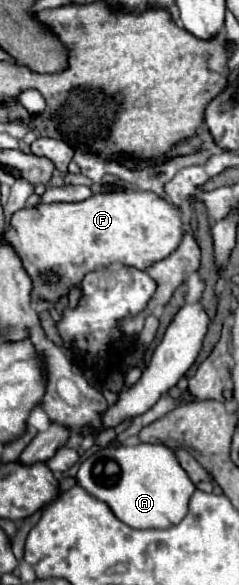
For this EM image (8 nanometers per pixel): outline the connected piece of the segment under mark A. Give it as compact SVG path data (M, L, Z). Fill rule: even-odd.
M140 442L136 446L108 446L80 464L76 480L88 494L106 502L118 516L118 520L122 520L130 528L166 530L178 524L186 516L190 498L196 492L196 484L180 466L174 450L164 444ZM108 462L116 462L120 466L120 472L108 476Z

